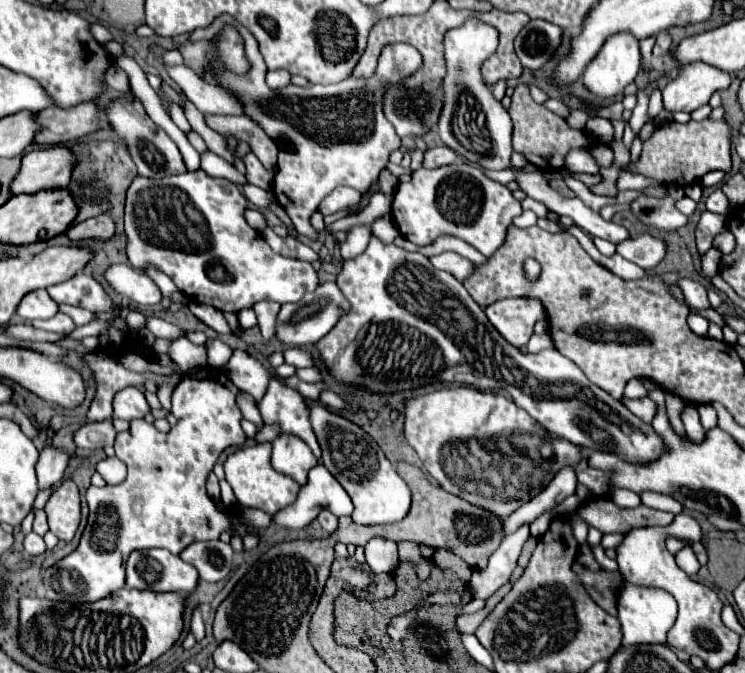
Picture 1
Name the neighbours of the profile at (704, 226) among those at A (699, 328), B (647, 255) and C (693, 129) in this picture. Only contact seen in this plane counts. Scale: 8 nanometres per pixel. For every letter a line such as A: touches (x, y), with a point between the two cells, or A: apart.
A: apart
B: apart
C: apart

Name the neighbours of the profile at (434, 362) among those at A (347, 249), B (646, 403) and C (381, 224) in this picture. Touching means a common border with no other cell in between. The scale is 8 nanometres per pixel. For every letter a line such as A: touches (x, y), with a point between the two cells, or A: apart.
A: touches (362, 252)
B: touches (633, 412)
C: touches (381, 239)

